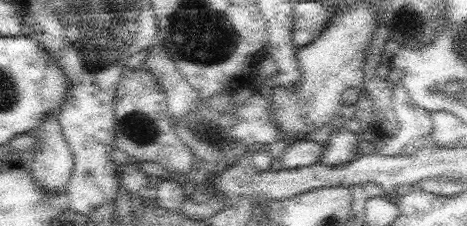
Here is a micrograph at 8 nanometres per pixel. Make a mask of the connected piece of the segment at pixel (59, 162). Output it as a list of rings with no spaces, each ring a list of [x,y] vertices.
[[[47,113],[39,127],[39,147],[31,163],[33,179],[47,191],[67,191],[67,183],[73,171],[73,151],[63,135],[59,115]]]

